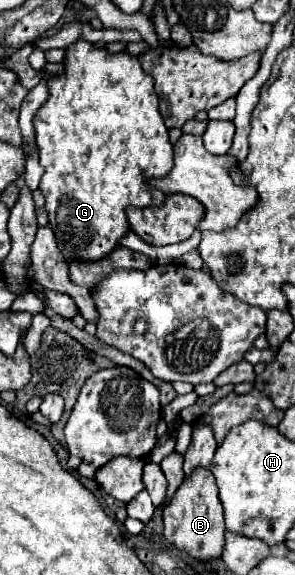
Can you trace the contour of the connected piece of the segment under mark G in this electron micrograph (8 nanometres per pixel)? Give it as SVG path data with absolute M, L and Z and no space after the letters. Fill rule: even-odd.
M79 39L65 49L65 71L47 81L51 97L35 115L35 143L39 149L39 163L45 173L39 189L45 195L45 209L49 211L49 225L55 231L59 249L65 259L97 261L119 247L119 239L129 231L125 207L153 207L161 205L165 193L151 187L151 177L163 177L173 167L173 145L167 127L159 113L159 99L153 91L153 79L143 71L137 57L119 51L109 53L97 45Z

